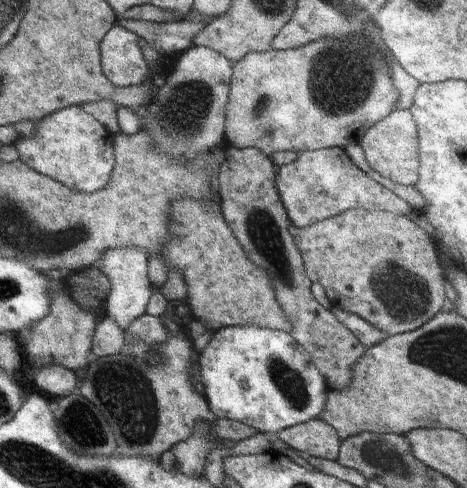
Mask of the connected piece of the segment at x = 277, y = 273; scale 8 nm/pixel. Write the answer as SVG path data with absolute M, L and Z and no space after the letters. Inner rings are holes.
M254 147L226 148L224 158L216 178L215 191L220 212L228 228L246 252L248 260L252 260L256 268L262 268L268 274L268 280L272 280L276 302L292 324L290 336L312 358L312 364L316 366L328 388L350 388L354 380L354 366L362 358L366 348L330 310L326 310L313 298L311 281L306 275L302 256L288 232L291 222L276 192L276 166L270 157Z

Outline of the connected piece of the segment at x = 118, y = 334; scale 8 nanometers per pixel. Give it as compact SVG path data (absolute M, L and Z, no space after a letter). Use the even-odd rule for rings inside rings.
M105 315L98 321L91 352L98 357L119 354L125 342L125 331L122 331L120 324Z

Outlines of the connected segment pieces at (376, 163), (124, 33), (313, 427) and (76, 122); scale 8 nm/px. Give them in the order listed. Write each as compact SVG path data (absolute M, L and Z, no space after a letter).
M396 109L380 122L376 122L364 135L356 137L367 164L380 176L395 184L413 186L418 180L418 134L416 122L408 109Z
M116 22L100 40L101 72L114 86L139 86L152 81L154 75L144 59L138 38Z
M319 419L282 430L275 436L298 453L338 461L341 440L332 426Z
M81 106L56 110L36 122L33 136L28 139L20 137L14 144L20 160L72 192L94 193L108 186L115 166L114 135L102 124L93 120Z

